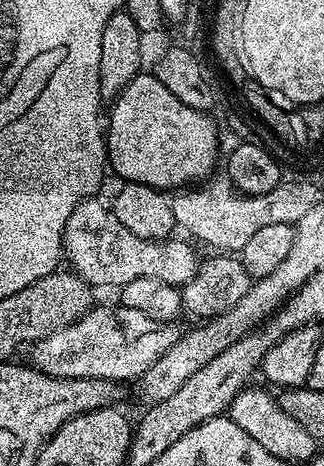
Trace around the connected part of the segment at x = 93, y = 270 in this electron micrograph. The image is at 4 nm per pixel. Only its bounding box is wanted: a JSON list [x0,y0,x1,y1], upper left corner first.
[63,200,201,288]

